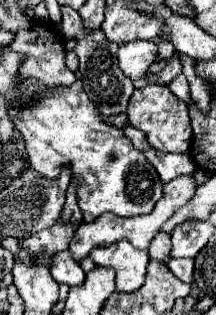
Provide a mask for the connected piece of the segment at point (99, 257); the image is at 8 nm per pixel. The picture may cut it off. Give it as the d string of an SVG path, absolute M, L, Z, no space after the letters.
M118 241L106 247L96 247L90 253L92 261L102 267L116 271L116 291L132 293L142 287L144 273L148 267L148 251L136 249L128 241Z

